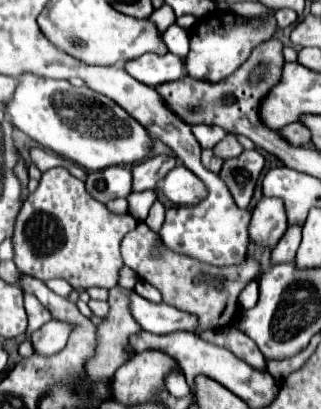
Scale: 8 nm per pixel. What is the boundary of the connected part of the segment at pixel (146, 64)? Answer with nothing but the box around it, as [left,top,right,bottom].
[124,52,184,88]

